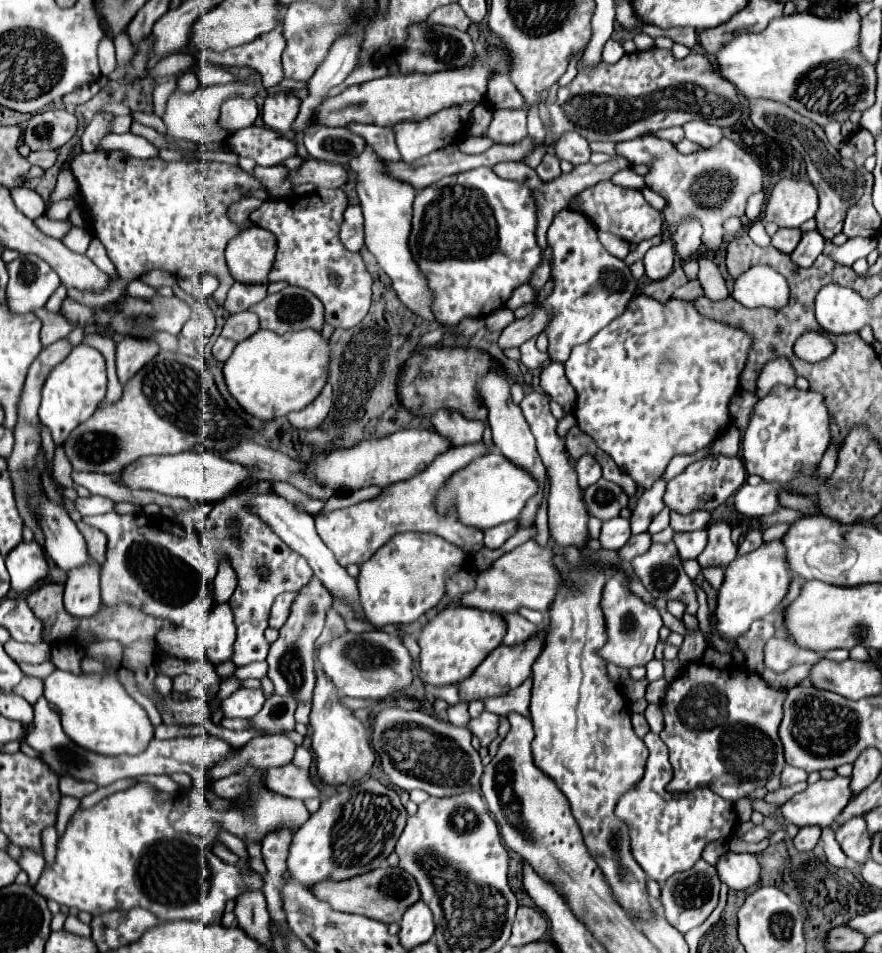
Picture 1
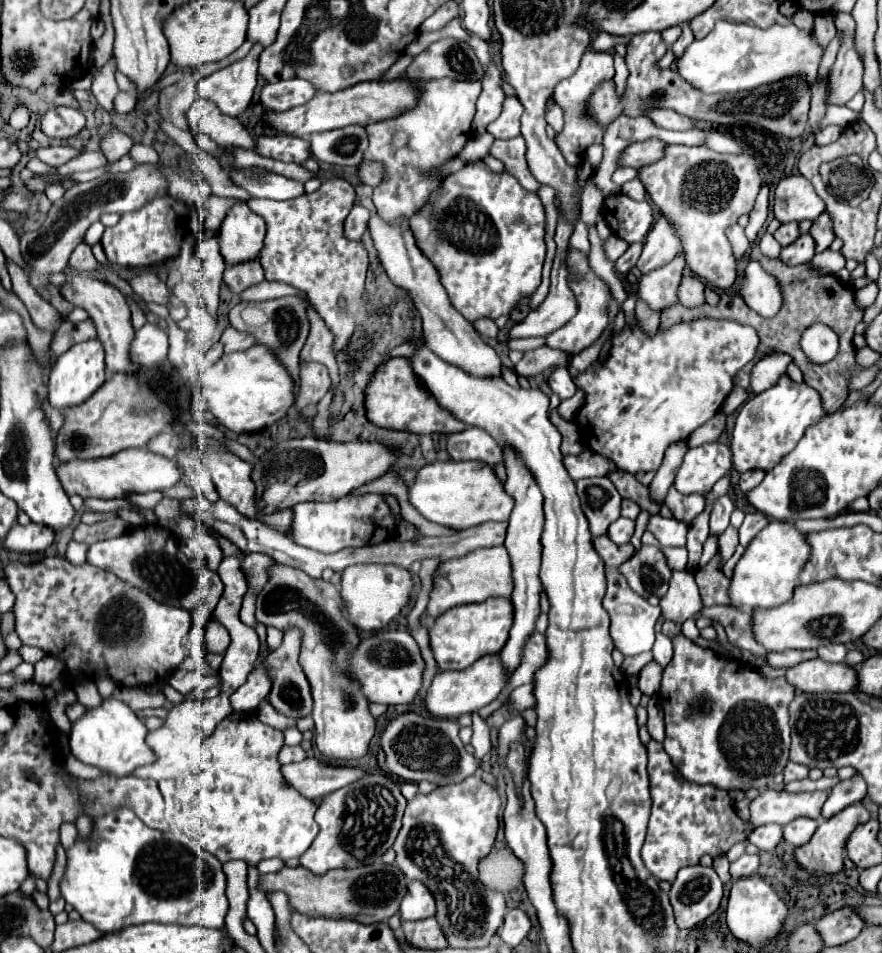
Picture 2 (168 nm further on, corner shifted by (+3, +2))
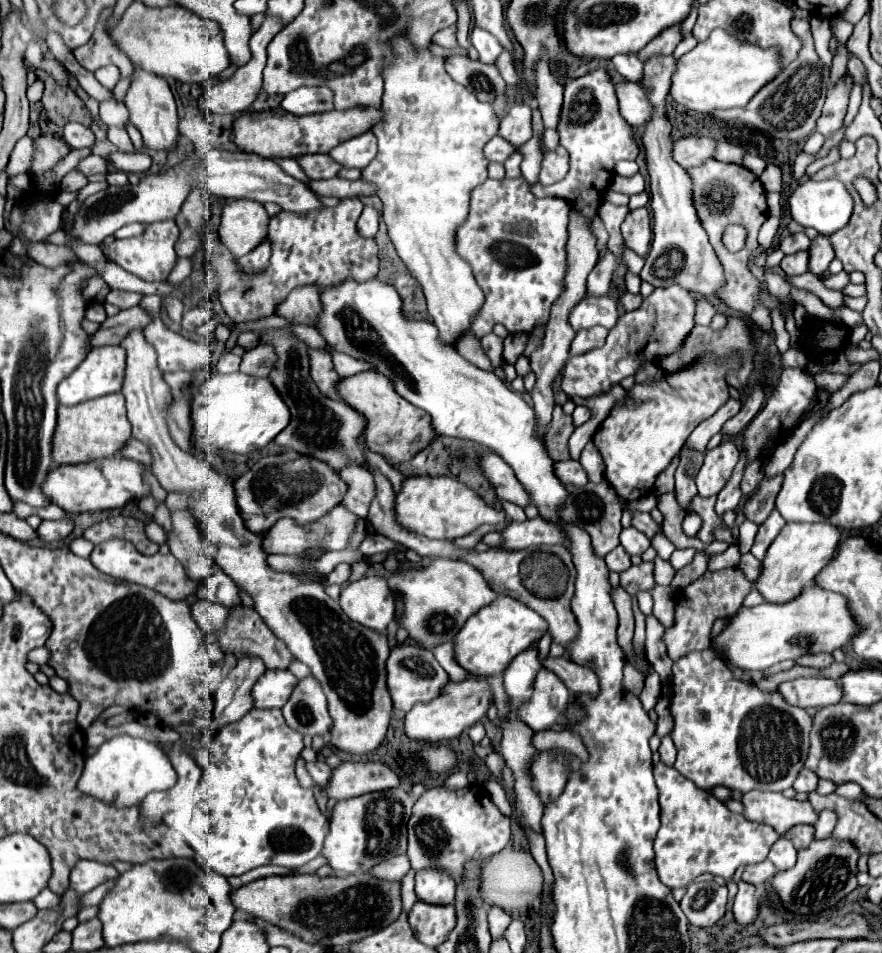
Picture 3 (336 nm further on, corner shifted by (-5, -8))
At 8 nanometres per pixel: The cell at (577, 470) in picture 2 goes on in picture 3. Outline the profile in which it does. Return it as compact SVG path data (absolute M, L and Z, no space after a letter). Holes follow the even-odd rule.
M566 460L566 462L556 462L556 476L564 484L574 484L574 486L584 486L588 484L588 474L584 472L582 464L578 460Z

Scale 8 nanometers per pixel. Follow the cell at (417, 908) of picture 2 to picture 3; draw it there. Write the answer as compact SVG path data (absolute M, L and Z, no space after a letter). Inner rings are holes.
M440 870L416 872L416 896L426 904L454 904L456 884Z

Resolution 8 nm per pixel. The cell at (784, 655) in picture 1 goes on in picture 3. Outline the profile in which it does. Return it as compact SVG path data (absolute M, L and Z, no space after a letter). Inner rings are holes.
M806 654L796 660L796 666L810 666L810 668L828 668L834 662L832 654Z

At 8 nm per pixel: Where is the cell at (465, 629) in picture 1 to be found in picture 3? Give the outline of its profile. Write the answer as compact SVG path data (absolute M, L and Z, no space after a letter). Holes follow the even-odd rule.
M500 596L496 602L478 610L466 620L460 632L454 636L456 662L472 676L494 676L502 674L508 664L528 646L536 644L548 630L546 620L520 600Z

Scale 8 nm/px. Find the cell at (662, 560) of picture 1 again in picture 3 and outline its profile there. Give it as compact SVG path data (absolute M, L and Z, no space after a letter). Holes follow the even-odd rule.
M642 562L638 566L630 566L620 574L620 586L630 594L636 596L638 592L650 592L656 586L654 580L654 562Z

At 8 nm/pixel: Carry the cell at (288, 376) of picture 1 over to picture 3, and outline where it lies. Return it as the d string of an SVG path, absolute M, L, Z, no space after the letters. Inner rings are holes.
M232 372L214 374L200 386L192 404L192 422L196 428L194 440L202 452L212 454L218 450L228 450L248 454L272 442L288 426L290 412L270 378Z

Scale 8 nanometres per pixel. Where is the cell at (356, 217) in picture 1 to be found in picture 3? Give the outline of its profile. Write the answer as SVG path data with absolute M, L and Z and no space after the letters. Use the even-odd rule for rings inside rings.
M366 206L360 220L358 220L358 232L362 238L374 238L378 232L378 212L372 206Z

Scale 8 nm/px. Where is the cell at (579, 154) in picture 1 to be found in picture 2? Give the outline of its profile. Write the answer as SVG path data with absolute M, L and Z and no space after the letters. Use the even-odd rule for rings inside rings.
M552 100L552 104L546 108L546 122L556 130L560 132L562 126L564 126L564 118L562 118L562 108Z

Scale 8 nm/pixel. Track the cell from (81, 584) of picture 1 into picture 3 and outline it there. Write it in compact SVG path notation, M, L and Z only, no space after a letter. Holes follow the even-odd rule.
M78 538L78 540L74 540L74 542L70 544L70 550L72 550L74 554L82 556L82 558L90 558L90 554L92 554L94 546L92 546L88 540L84 540L84 538Z

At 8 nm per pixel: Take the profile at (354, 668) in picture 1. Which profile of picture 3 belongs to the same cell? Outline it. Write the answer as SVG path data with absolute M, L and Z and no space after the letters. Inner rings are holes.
M414 642L402 644L402 646L394 646L390 650L390 658L386 662L386 684L394 702L396 710L402 712L410 712L414 704L422 702L430 702L432 698L436 698L442 690L442 686L448 682L448 674L444 672L444 668L436 662L434 654L430 650L418 648Z

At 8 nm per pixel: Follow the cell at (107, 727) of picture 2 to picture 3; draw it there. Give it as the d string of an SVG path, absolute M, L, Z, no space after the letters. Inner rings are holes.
M118 734L106 740L92 754L92 758L86 760L78 788L84 794L90 794L104 802L114 802L116 806L134 806L134 804L140 804L144 796L152 790L172 788L176 784L176 778L178 776L168 756L160 750L160 746L144 738L132 738L128 734Z

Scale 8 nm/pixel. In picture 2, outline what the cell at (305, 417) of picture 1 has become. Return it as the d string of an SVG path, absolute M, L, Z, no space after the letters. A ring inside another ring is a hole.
M304 362L300 370L300 392L296 398L296 408L304 410L306 406L318 404L330 388L328 368L320 362Z

